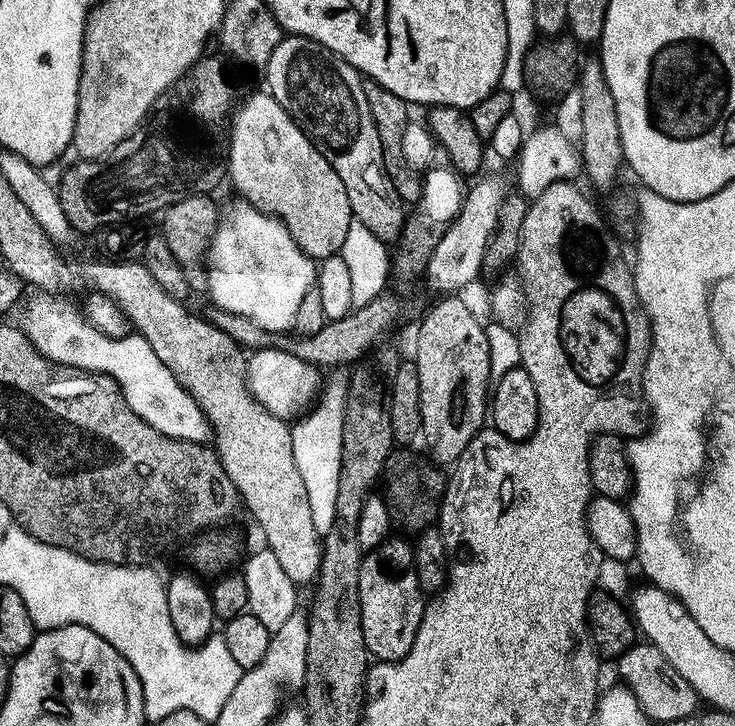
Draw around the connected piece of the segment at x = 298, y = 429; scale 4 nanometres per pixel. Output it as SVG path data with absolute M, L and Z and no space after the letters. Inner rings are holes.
M320 398L319 407L307 413L292 428L295 465L305 483L315 529L321 536L332 528L336 520L338 478L344 447L344 404L345 400Z

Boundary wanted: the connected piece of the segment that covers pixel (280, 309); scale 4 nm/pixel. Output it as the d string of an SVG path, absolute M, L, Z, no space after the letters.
M235 202L224 208L222 219L216 227L210 243L210 267L208 268L208 289L211 303L218 308L244 315L268 332L287 333L292 328L294 314L308 289L317 283L317 265L294 242L290 230L275 216L259 212L247 202Z

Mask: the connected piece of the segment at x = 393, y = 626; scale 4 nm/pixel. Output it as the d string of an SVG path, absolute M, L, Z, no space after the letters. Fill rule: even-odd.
M389 538L377 548L367 549L360 558L358 594L364 645L369 653L380 662L401 660L414 646L426 603L426 593L419 586L413 564L413 545Z

